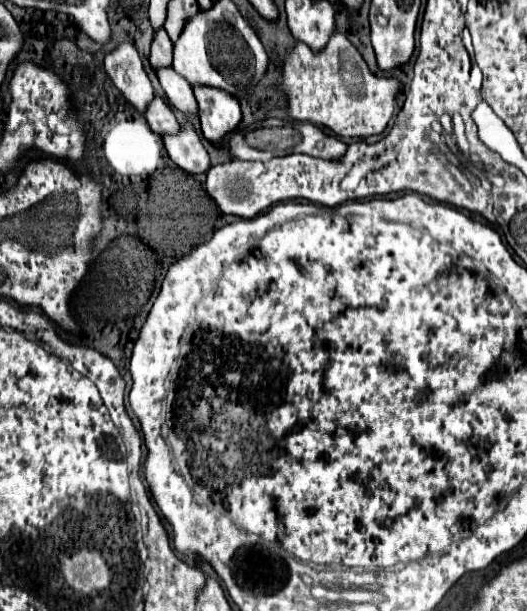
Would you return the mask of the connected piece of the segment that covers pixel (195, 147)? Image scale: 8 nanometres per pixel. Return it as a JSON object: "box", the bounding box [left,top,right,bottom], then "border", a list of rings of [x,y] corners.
{"box":[163,123,211,173],"border":[[[179,123],[179,131],[175,135],[163,135],[165,149],[171,161],[187,173],[205,173],[211,163],[209,155],[193,127],[193,123]]]}

